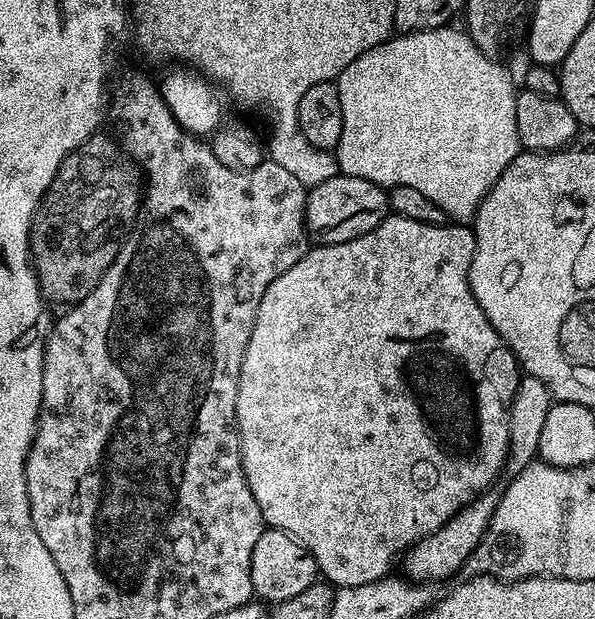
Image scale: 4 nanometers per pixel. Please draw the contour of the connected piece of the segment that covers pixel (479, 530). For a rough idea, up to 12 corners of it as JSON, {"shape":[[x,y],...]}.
{"shape":[[483,492],[400,560],[411,582],[465,567],[498,505]]}

